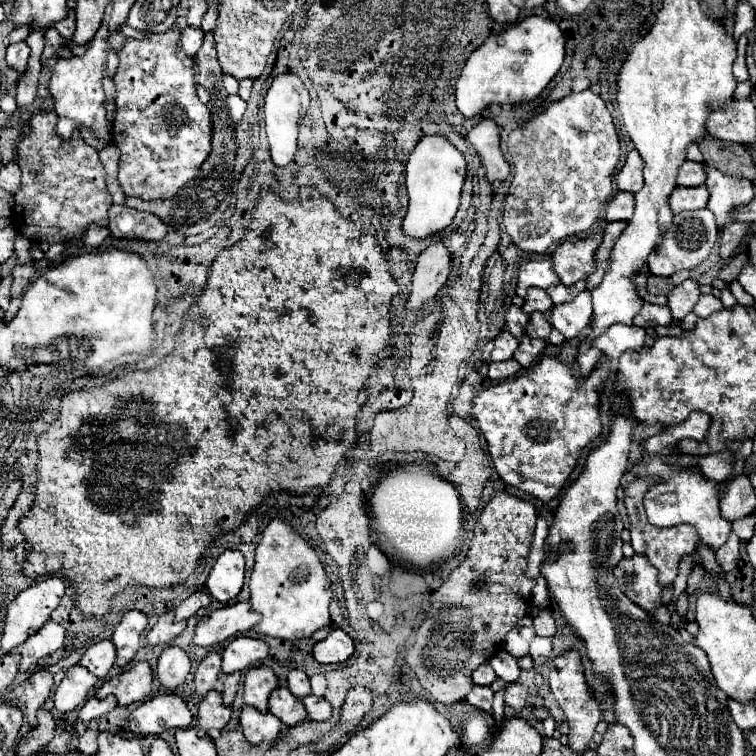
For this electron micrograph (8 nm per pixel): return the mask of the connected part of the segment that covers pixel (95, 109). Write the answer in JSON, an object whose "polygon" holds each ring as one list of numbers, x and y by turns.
{"polygon":[[109,16,103,18,105,22,97,30,95,38,87,44,87,52,83,56,59,58,53,68,49,90,51,90,51,96,55,98,55,112,59,116,57,132,63,138,71,138,73,130,83,126,93,128,99,138,111,136,111,122,105,116,105,92,103,92,103,74,107,68,107,54,109,54,107,18]]}

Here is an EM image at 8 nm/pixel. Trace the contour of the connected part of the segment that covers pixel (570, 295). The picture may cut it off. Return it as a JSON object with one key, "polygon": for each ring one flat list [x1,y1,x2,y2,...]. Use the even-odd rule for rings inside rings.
{"polygon":[[575,282,573,286,565,286,565,284,557,284,547,288,549,298,553,300,553,304,567,304,569,300,573,300,581,290,585,290,585,282]]}

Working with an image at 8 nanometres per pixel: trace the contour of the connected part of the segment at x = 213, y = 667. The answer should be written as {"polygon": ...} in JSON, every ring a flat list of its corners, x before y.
{"polygon":[[209,652,195,672,195,690,199,692,199,696,205,696,209,690,219,686,217,684,219,672,221,672,221,654]]}

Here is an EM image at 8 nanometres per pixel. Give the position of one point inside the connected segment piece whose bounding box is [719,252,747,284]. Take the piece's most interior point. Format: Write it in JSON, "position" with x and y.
{"position":[729,272]}

